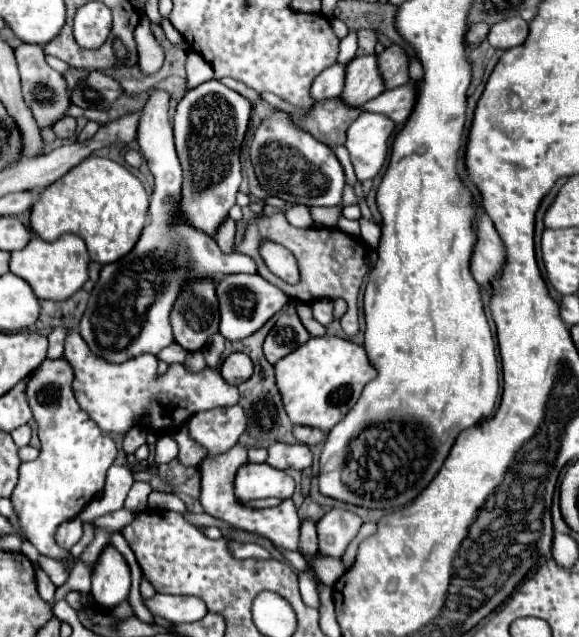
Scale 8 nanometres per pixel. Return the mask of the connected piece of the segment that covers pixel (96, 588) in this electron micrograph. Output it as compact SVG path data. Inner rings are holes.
M110 544L102 550L92 572L92 596L104 608L126 600L130 592L130 566L126 558Z

